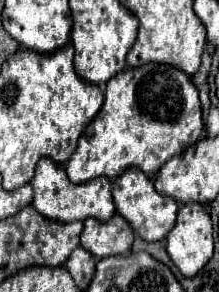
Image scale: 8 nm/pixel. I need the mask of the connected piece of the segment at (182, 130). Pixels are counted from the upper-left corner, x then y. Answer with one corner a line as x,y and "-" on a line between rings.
165,64
125,68
107,82
105,104
79,138
77,150
65,170
75,184
83,184
99,176
115,180
131,166
153,178
171,156
177,156
183,148
195,144
201,132
201,102
197,88
185,72

